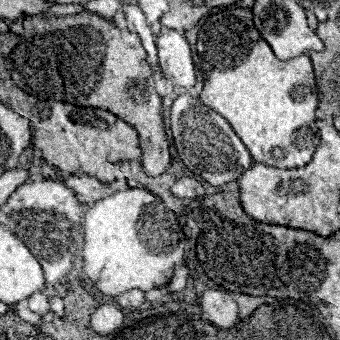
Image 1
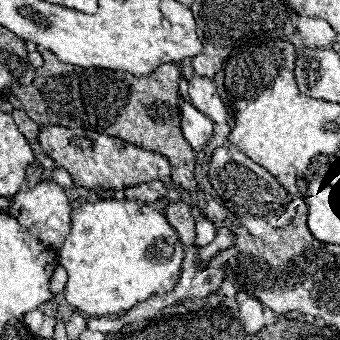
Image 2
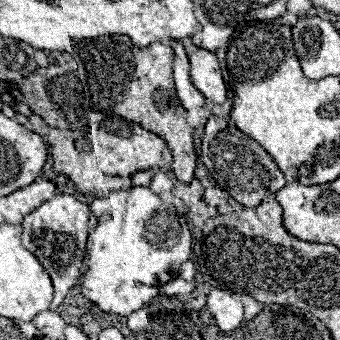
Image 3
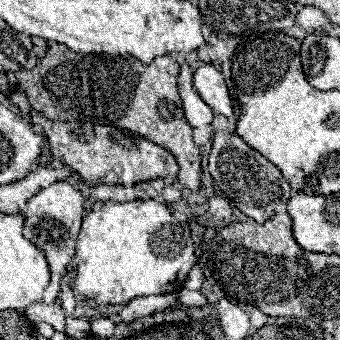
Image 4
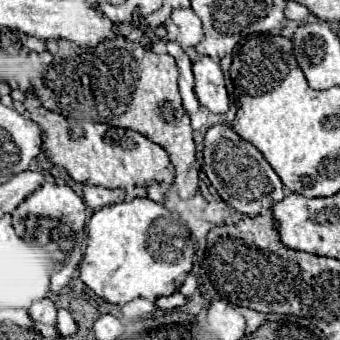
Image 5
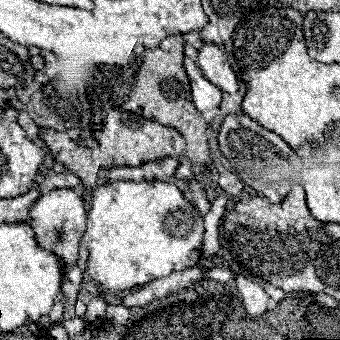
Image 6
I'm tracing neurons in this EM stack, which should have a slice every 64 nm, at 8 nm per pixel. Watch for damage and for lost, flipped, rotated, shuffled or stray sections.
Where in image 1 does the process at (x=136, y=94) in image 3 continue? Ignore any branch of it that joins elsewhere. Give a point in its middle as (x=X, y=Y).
(x=78, y=60)

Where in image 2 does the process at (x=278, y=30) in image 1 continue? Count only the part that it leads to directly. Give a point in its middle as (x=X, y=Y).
(x=319, y=74)

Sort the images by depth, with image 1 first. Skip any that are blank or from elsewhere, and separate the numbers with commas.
1, 5, 3, 4, 6, 2

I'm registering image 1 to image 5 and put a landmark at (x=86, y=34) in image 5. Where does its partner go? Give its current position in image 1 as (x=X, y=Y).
(x=51, y=15)

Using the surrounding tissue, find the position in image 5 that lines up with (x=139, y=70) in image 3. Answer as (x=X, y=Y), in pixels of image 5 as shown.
(x=143, y=81)

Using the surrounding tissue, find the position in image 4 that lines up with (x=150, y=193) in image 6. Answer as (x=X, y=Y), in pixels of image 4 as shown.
(x=141, y=212)

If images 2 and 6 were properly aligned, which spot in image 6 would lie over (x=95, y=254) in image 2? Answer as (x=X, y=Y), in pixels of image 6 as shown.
(x=115, y=231)

